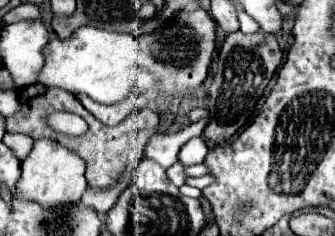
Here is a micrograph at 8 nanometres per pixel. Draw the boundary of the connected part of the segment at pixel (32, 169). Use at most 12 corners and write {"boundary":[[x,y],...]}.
{"boundary":[[36,140],[22,162],[20,200],[46,210],[74,206],[84,160],[54,140]]}

